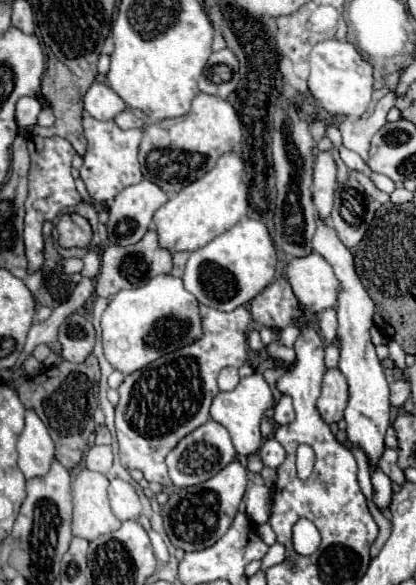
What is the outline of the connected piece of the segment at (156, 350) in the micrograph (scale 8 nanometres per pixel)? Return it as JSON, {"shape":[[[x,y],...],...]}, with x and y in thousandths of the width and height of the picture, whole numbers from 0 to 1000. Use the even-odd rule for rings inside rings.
{"shape":[[[380,470],[327,494],[279,501],[245,538],[250,607],[274,631],[313,641],[380,610],[457,590],[486,576],[486,542],[476,511],[442,494],[442,480],[418,470]]]}

